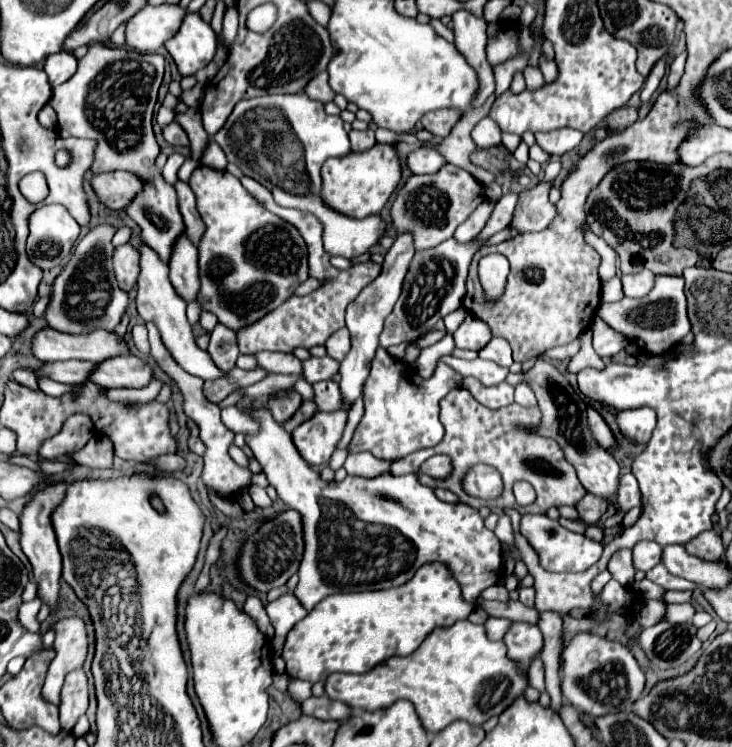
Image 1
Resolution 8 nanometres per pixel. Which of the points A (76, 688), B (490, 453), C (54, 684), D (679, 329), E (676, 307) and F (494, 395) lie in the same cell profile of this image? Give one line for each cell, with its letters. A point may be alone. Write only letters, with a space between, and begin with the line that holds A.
A
B
C
D E
F

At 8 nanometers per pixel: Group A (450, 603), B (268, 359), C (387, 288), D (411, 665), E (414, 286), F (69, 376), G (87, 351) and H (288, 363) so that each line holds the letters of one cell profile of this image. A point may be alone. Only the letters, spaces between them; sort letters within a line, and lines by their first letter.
A
B H
C
D
E
F
G

